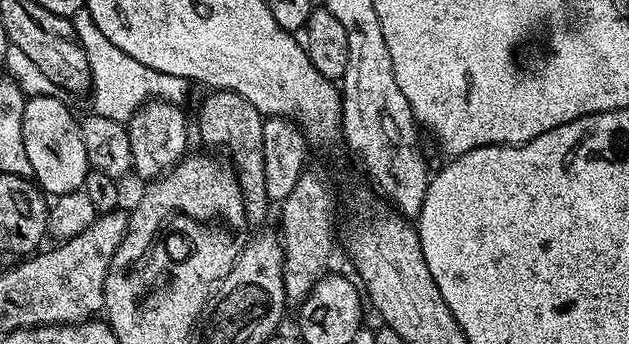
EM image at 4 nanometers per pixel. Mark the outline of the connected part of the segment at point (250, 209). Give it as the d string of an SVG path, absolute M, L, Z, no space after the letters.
M214 90L199 109L199 133L202 139L213 147L225 147L234 163L233 172L243 197L245 220L252 225L261 224L269 213L271 202L265 191L264 151L262 132L264 117L247 99L227 90Z

